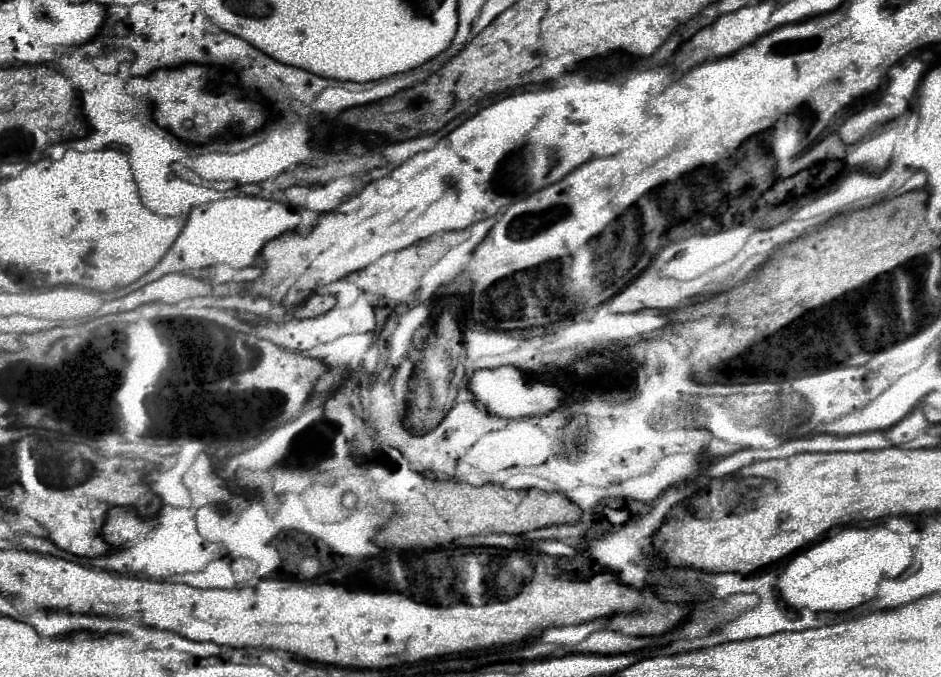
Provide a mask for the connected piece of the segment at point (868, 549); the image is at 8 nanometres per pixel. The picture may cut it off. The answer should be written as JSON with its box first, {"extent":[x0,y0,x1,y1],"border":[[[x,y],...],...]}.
{"extent":[778,526,912,612],"border":[[[870,526],[870,528],[844,528],[834,538],[826,538],[804,552],[796,554],[788,566],[778,576],[778,592],[784,604],[794,610],[810,608],[812,612],[846,612],[854,606],[860,606],[872,600],[878,594],[880,580],[898,578],[912,562],[912,546],[898,532],[888,530],[886,526]]]}

